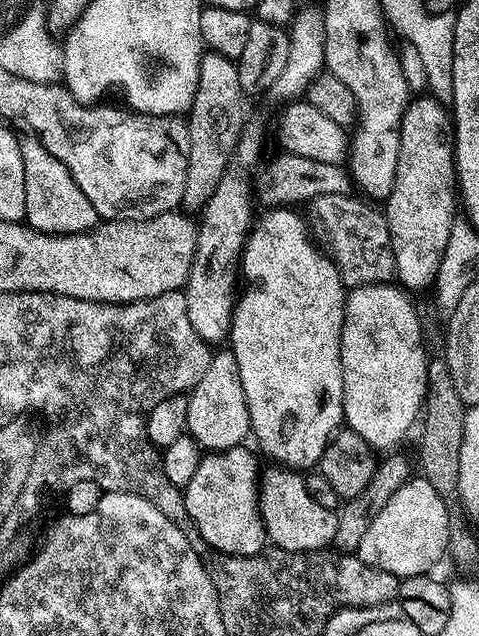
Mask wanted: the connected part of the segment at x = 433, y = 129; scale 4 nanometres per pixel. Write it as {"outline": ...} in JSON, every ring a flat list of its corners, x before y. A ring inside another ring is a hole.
{"outline":[[432,95,425,96,415,96,402,116,396,183,384,202,396,277,406,291,431,288,437,282,440,259,444,259,444,247,448,247,448,235,456,220,458,174,454,168,452,113]]}

